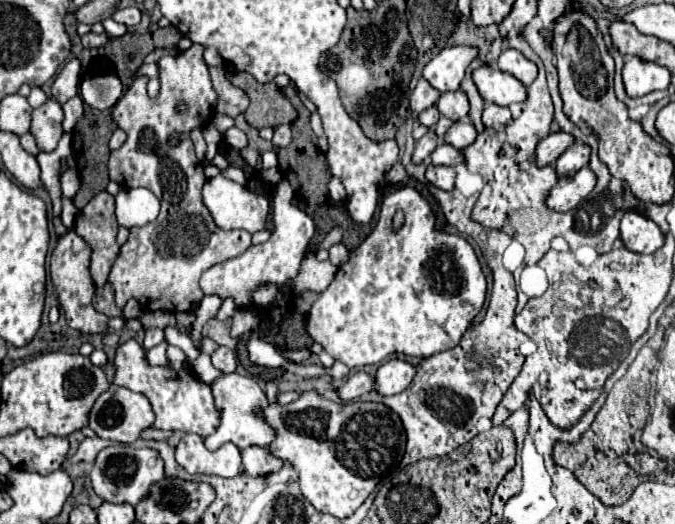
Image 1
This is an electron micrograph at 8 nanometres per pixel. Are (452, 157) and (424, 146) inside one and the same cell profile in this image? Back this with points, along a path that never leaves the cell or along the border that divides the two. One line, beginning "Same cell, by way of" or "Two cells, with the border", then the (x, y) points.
Two cells, with the border (429, 162), (432, 152), (437, 148), (437, 145), (439, 145), (440, 142)

